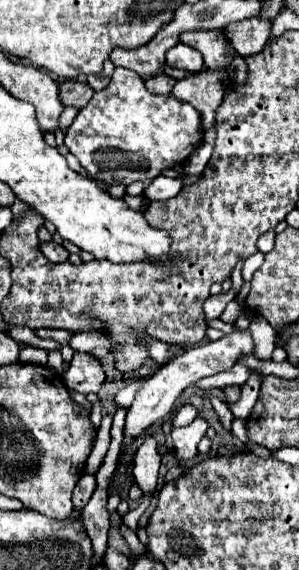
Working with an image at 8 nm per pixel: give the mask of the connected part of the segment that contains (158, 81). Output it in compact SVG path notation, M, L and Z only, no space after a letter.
M155 75L155 77L145 79L147 89L149 89L151 93L159 93L159 95L171 93L171 89L173 89L175 83L177 83L177 81L175 81L173 77L167 77L167 75Z

